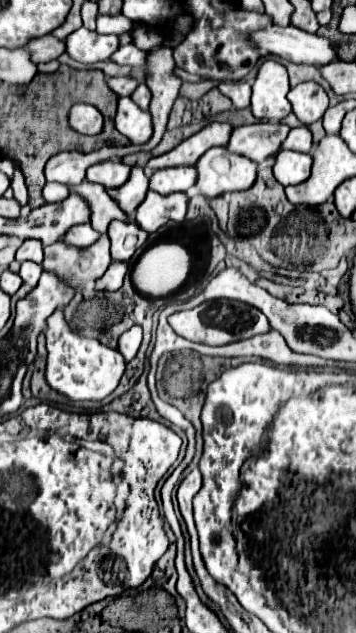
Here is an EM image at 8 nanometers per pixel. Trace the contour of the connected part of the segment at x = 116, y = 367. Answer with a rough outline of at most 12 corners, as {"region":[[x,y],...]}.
{"region":[[48,317],[46,381],[72,401],[102,401],[122,353]]}

